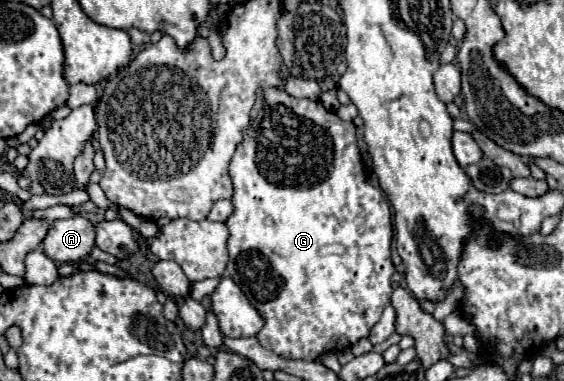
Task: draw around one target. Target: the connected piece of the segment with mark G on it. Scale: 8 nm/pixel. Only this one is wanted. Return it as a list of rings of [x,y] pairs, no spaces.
[[[262,89],[258,91],[256,105],[252,109],[252,123],[244,131],[244,139],[240,147],[236,149],[236,155],[232,157],[230,163],[230,175],[234,181],[234,213],[232,219],[226,221],[230,229],[228,237],[228,253],[230,261],[226,267],[226,277],[232,277],[234,283],[244,291],[244,295],[250,299],[250,303],[264,315],[266,323],[256,335],[258,341],[274,351],[276,355],[288,357],[288,359],[306,359],[314,361],[322,353],[338,353],[344,349],[350,349],[350,345],[358,343],[362,337],[368,337],[370,329],[380,321],[382,309],[390,303],[390,293],[392,293],[392,275],[394,275],[394,265],[390,259],[390,243],[392,243],[392,213],[386,195],[372,187],[366,181],[366,169],[356,145],[356,127],[352,123],[344,123],[336,117],[336,113],[324,109],[320,101],[310,101],[310,99],[296,99],[288,95],[282,89]]]

